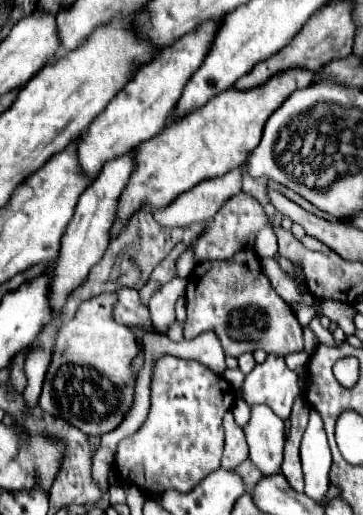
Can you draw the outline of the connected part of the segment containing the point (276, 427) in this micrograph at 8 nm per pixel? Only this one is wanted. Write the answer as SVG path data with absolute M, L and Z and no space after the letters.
M265 405L251 407L251 421L243 427L249 445L249 459L265 475L277 475L281 471L285 431L283 421Z

